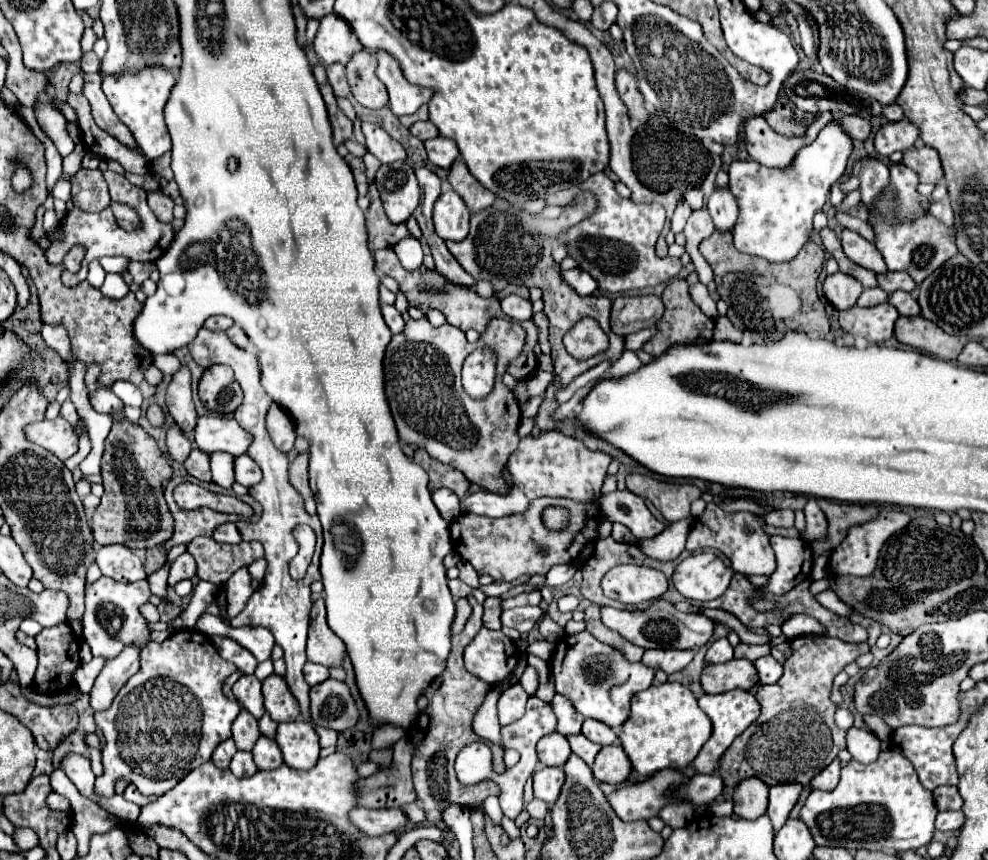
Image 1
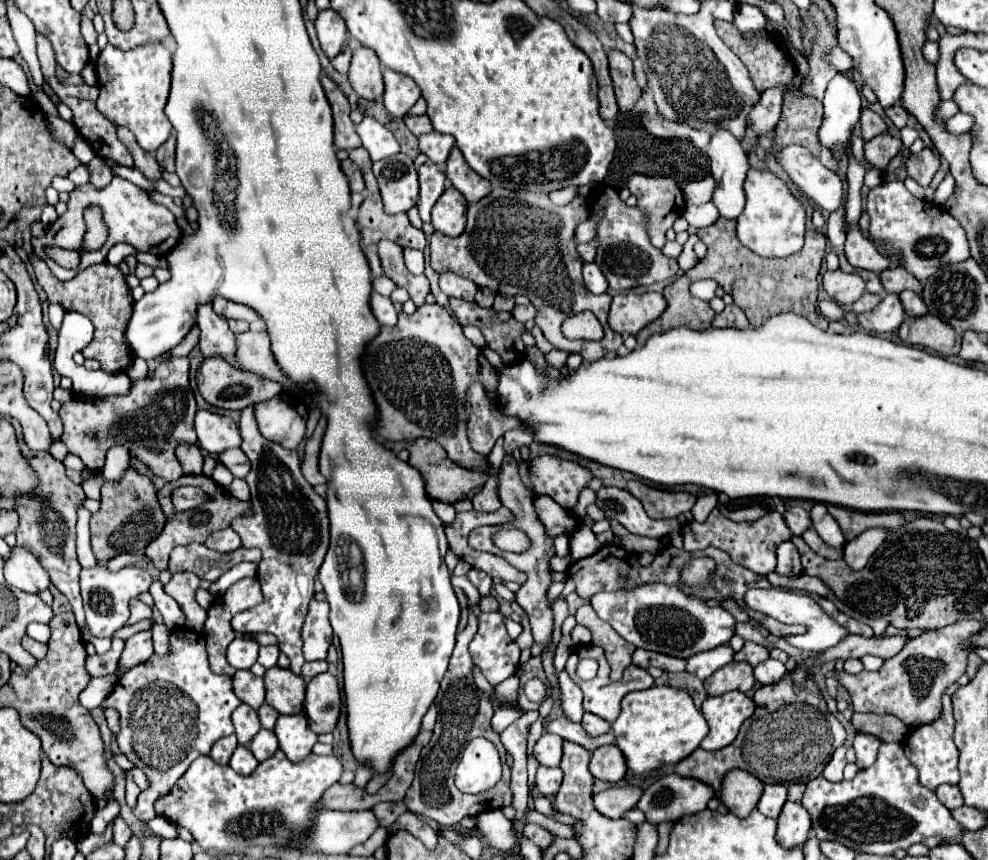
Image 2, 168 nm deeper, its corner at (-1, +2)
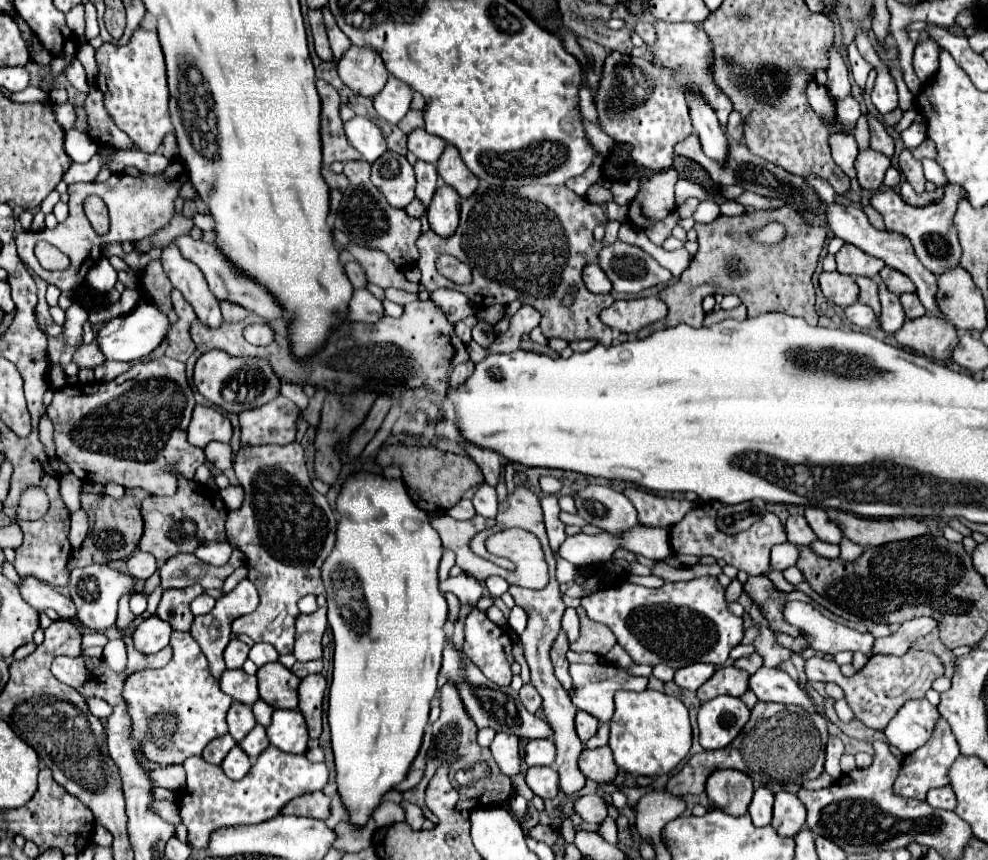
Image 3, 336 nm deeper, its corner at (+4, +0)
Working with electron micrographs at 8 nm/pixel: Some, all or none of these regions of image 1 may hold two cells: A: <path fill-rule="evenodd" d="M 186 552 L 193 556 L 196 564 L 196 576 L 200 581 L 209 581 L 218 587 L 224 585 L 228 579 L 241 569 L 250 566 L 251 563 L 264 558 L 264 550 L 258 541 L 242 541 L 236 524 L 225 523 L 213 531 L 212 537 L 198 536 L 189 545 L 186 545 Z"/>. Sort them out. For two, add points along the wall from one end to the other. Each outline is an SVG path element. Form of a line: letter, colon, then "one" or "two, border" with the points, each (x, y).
A: two, border (211, 538), (216, 542), (227, 545), (241, 541)

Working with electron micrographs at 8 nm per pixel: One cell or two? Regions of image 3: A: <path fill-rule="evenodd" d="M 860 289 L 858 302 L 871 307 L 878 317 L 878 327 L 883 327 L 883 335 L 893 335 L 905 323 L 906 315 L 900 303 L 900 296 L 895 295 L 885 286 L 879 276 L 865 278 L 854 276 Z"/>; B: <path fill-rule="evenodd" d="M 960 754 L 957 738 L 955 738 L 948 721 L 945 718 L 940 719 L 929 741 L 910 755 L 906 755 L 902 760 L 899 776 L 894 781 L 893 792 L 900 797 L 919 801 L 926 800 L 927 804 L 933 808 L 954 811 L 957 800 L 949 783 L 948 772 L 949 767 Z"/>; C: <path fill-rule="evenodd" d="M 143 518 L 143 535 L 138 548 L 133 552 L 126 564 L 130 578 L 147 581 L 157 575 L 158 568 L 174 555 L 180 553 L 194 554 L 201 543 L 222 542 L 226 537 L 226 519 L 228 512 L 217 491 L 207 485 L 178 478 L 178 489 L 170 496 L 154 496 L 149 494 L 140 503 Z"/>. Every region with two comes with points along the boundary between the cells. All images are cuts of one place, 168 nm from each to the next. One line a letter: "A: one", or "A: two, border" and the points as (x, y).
A: two, border (873, 280), (876, 282), (877, 296), (881, 307), (878, 318)
B: two, border (949, 785), (933, 787), (926, 794), (926, 799)
C: two, border (137, 548), (148, 552), (158, 567)

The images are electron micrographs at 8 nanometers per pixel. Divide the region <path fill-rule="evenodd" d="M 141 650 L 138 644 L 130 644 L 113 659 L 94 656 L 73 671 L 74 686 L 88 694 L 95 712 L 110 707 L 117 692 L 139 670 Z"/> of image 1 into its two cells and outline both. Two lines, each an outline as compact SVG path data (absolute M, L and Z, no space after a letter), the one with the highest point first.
M130 644L124 647L117 657L105 660L105 666L88 694L90 705L95 712L110 707L117 692L139 670L141 650L138 644Z
M94 656L88 663L81 663L79 667L73 671L74 686L77 687L82 694L90 694L99 673L105 666L105 659L102 656Z

